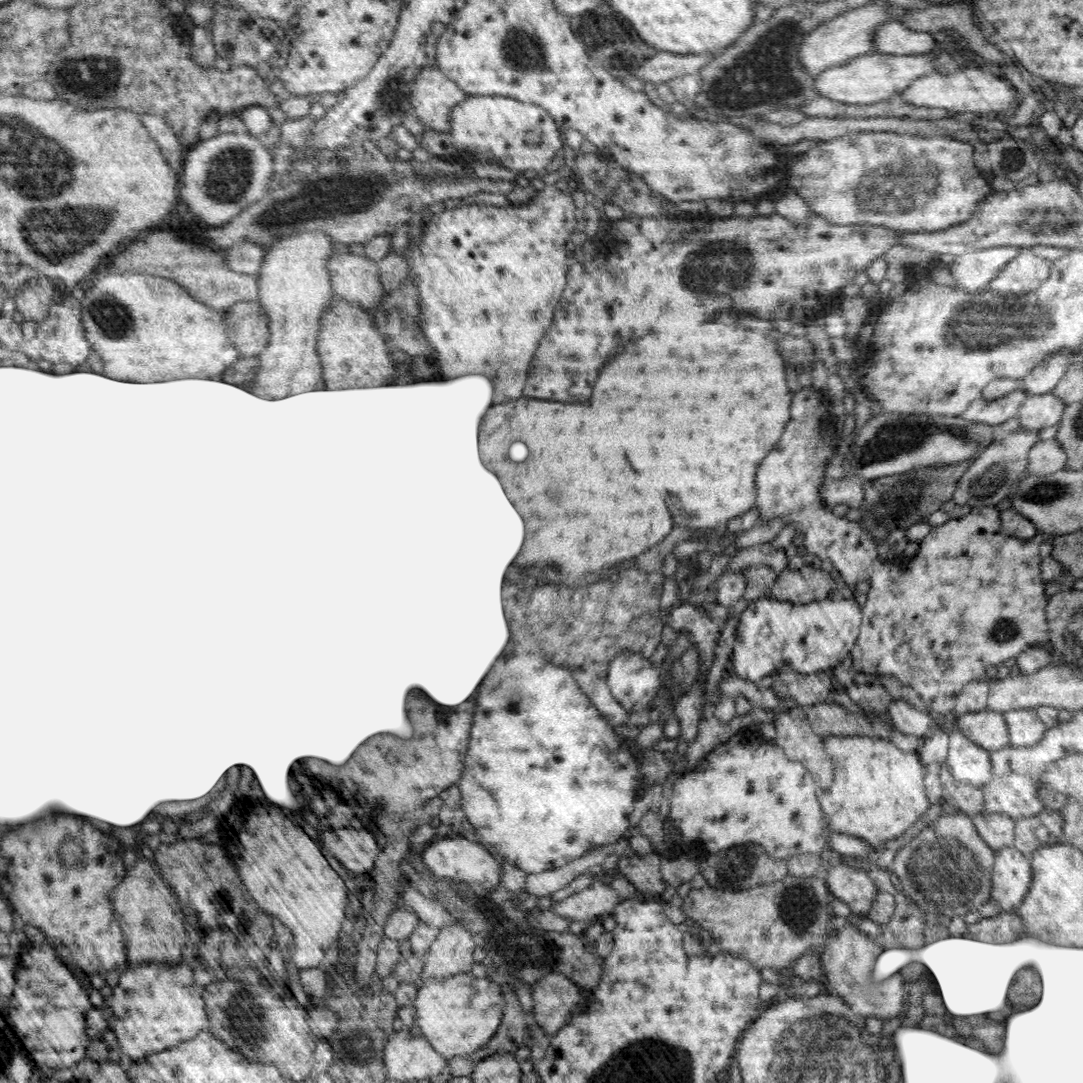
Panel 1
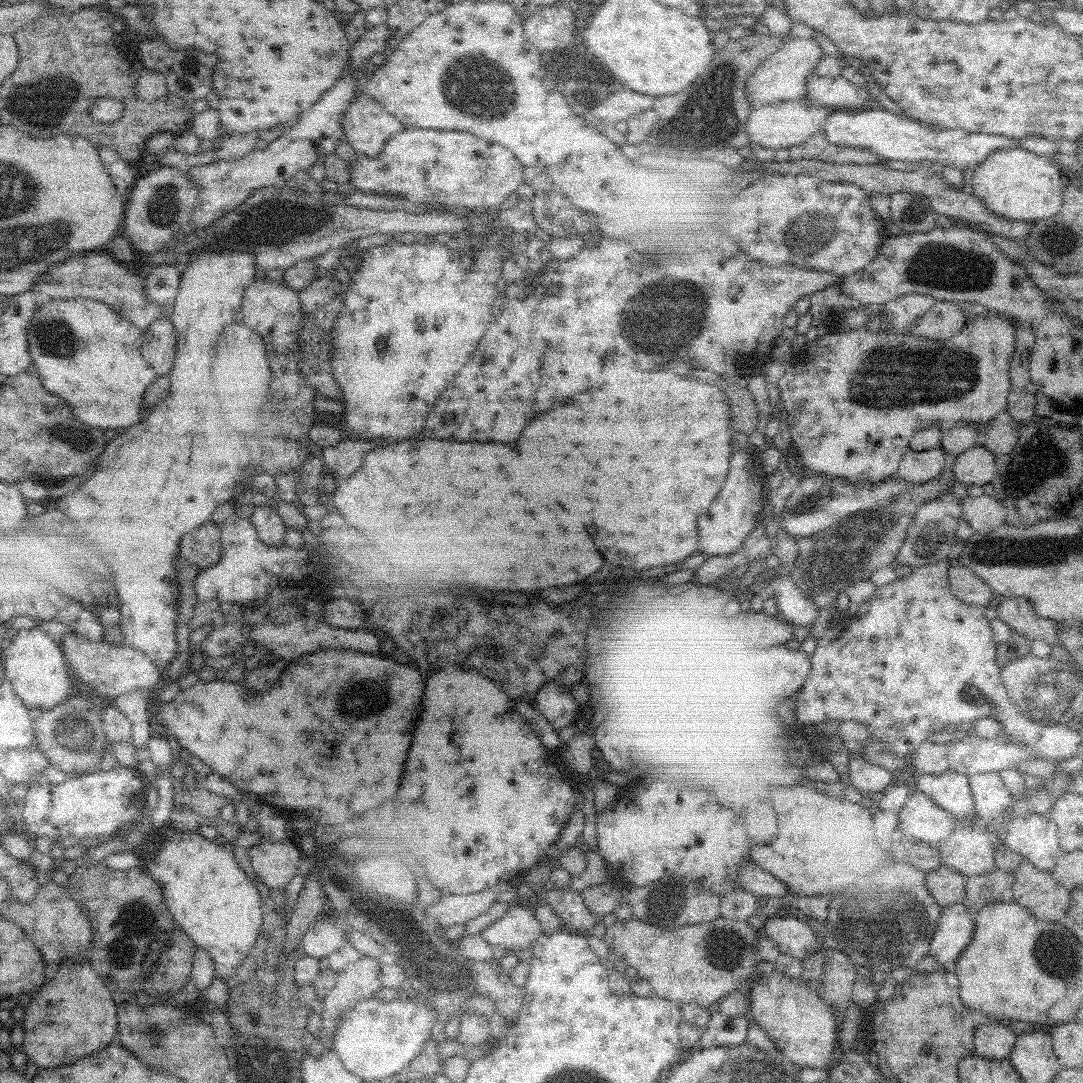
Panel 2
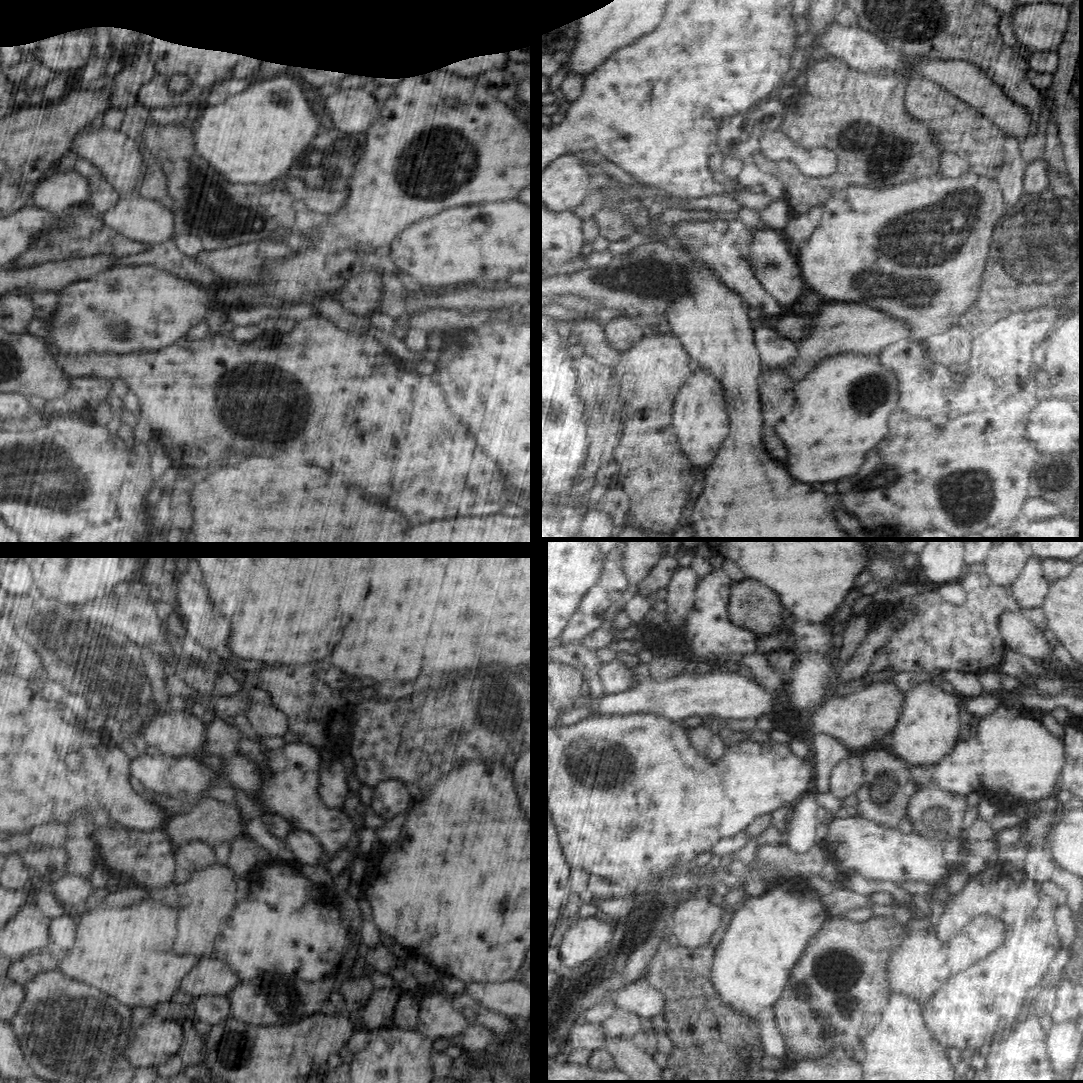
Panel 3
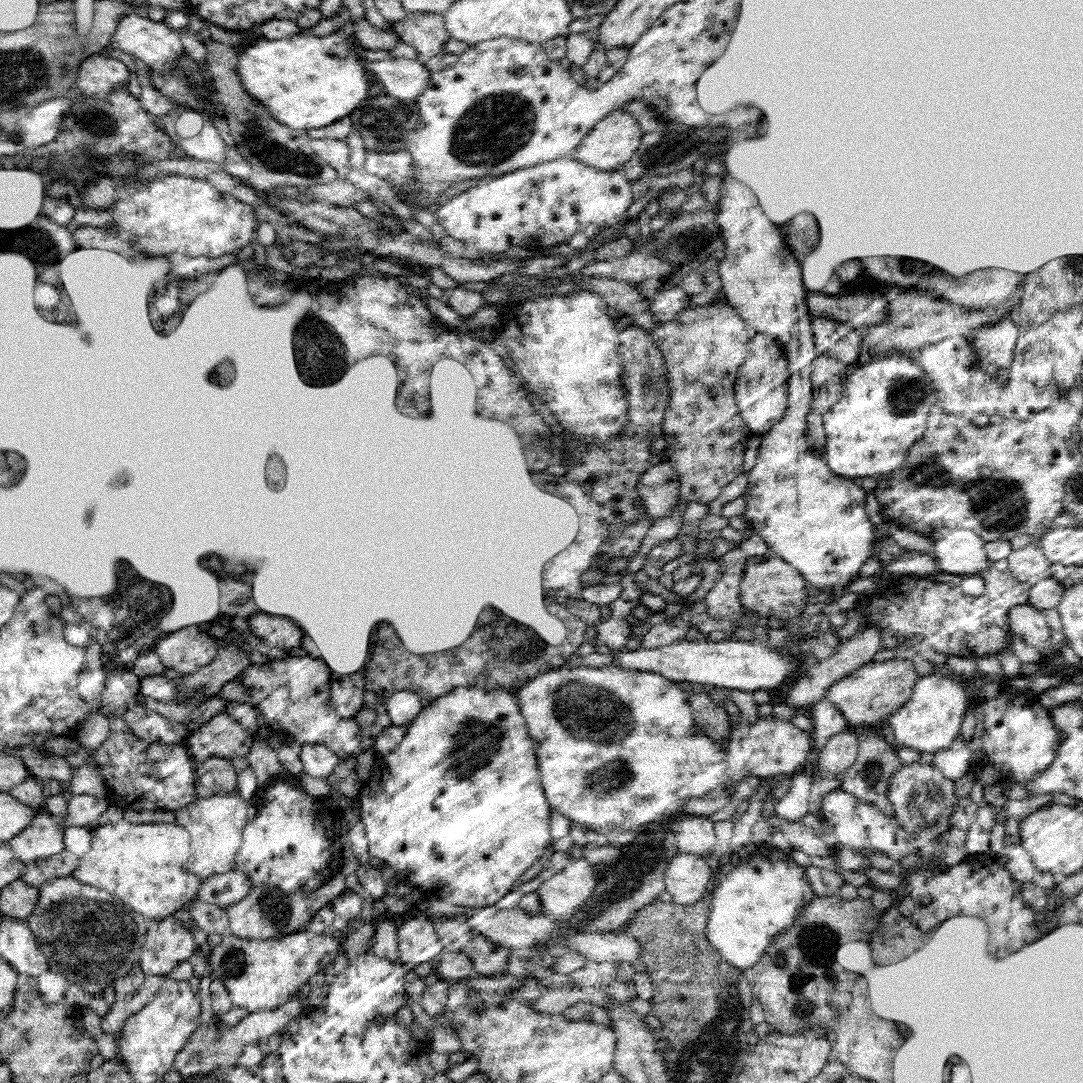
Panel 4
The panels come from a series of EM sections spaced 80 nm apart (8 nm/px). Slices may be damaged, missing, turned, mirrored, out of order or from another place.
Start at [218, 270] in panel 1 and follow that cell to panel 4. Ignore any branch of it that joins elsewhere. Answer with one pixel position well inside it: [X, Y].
[910, 321]

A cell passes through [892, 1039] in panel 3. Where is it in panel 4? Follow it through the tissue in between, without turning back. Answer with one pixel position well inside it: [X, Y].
[867, 1040]

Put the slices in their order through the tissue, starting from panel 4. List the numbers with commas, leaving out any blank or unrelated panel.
4, 3, 2, 1

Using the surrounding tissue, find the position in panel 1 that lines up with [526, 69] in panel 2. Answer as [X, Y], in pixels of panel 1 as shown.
[564, 32]

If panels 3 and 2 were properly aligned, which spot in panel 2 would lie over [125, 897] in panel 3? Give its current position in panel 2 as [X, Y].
[824, 789]

